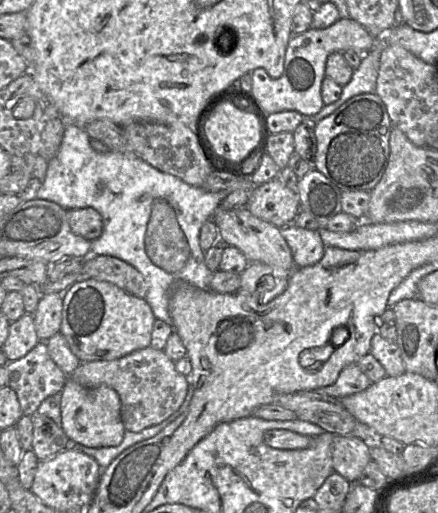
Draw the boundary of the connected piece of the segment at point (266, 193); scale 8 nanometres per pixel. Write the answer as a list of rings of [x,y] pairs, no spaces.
[[[278,177],[263,184],[257,184],[250,191],[247,208],[256,217],[283,228],[294,224],[301,211],[301,203],[296,190],[283,184]]]

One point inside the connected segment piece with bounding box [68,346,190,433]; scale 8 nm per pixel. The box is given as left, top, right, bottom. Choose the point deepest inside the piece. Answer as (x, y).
(150, 389)

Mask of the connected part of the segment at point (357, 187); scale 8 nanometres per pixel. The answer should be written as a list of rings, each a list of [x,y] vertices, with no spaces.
[[[376,93],[354,96],[316,123],[317,141],[312,168],[321,172],[341,191],[370,192],[381,180],[389,160],[392,122]]]

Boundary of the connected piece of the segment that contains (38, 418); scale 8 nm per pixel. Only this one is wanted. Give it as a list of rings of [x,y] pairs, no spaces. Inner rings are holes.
[[[38,412],[31,416],[33,422],[33,442],[31,450],[39,461],[70,449],[70,440],[52,419]]]

